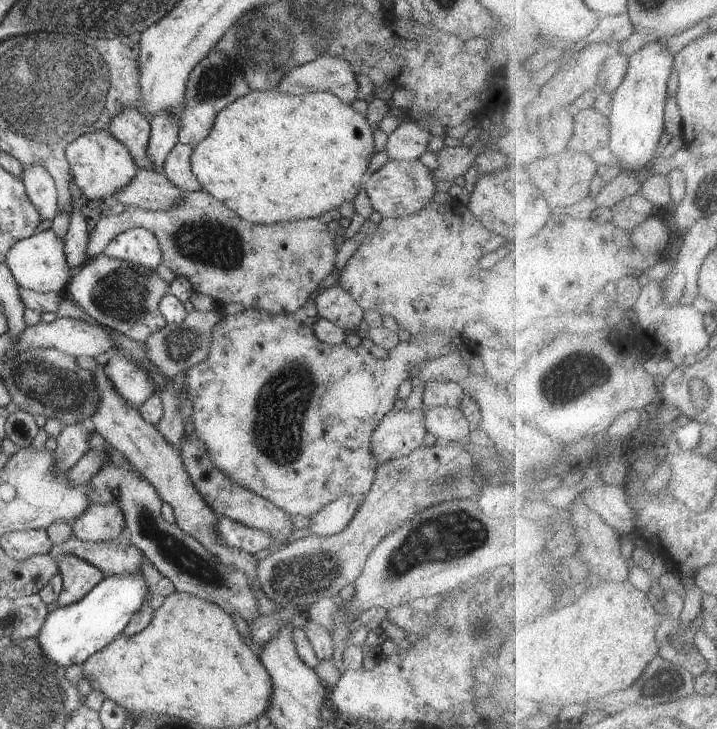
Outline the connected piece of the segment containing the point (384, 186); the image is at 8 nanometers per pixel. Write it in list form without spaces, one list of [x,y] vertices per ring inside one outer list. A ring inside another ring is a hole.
[[[389,159],[379,170],[376,170],[364,184],[364,190],[371,200],[373,210],[383,218],[397,219],[415,215],[432,203],[436,194],[436,182],[432,171],[420,160],[399,161]]]

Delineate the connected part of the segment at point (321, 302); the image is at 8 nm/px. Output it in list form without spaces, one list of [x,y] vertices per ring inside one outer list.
[[[341,283],[325,288],[316,297],[317,313],[320,317],[332,322],[344,330],[354,330],[357,326],[364,326],[365,311],[359,303],[348,294]]]

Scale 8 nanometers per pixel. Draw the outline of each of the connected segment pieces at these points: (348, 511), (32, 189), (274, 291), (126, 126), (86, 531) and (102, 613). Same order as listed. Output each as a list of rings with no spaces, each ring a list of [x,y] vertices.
[[[344,495],[327,504],[316,514],[309,515],[312,535],[327,537],[339,533],[359,509],[362,500],[363,498]]]
[[[42,166],[25,167],[21,181],[24,183],[26,194],[40,213],[42,220],[54,220],[58,210],[57,190],[52,175]]]
[[[200,190],[186,194],[181,204],[169,211],[151,211],[127,206],[119,215],[104,215],[89,233],[85,250],[86,262],[102,255],[106,245],[112,242],[116,235],[134,227],[151,230],[161,248],[162,264],[174,274],[191,280],[194,291],[212,296],[220,309],[231,302],[238,302],[246,309],[264,309],[279,315],[292,314],[307,304],[312,291],[334,270],[338,252],[333,240],[339,233],[329,232],[327,224],[322,223],[319,218],[271,225],[252,224],[240,218],[210,193]]]
[[[131,108],[125,109],[111,120],[107,130],[127,146],[138,168],[155,170],[147,155],[151,124],[142,112]]]
[[[90,502],[89,507],[72,524],[73,536],[84,542],[120,543],[126,533],[123,510],[114,503],[103,505]]]
[[[142,571],[136,575],[112,575],[104,577],[78,602],[52,610],[34,637],[41,653],[62,669],[83,662],[120,636],[130,619],[145,603],[149,589]]]

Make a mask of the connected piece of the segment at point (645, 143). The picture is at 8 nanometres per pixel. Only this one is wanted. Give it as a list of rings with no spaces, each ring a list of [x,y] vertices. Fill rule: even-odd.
[[[663,38],[648,39],[646,44],[630,57],[628,72],[622,86],[614,94],[613,113],[614,136],[612,148],[620,156],[622,164],[630,170],[642,170],[654,156],[660,156],[658,146],[666,132],[666,108],[670,78],[677,68],[677,55]]]

